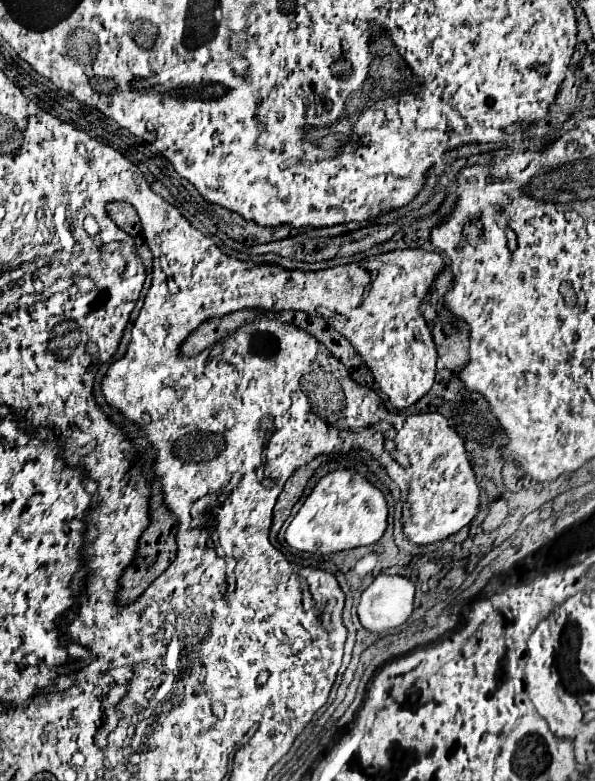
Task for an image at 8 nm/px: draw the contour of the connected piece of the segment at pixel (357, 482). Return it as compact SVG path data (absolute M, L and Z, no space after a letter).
M335 469L325 475L295 519L291 521L285 539L291 547L307 553L330 554L361 545L373 545L387 529L387 503L379 489L367 483L351 469Z

